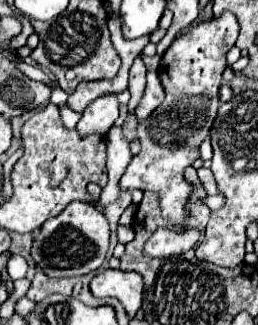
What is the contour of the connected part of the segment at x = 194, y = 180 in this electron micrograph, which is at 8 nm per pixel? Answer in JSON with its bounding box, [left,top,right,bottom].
[185,167,211,236]

